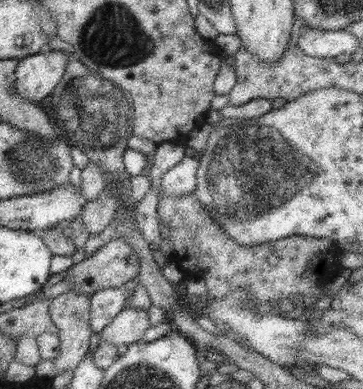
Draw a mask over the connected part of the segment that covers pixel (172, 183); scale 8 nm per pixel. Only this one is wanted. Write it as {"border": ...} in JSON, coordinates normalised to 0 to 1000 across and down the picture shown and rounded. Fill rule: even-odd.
{"border":[[[545,398],[504,401],[504,409],[446,455],[441,506],[455,499],[490,504],[537,491],[548,427]]]}

